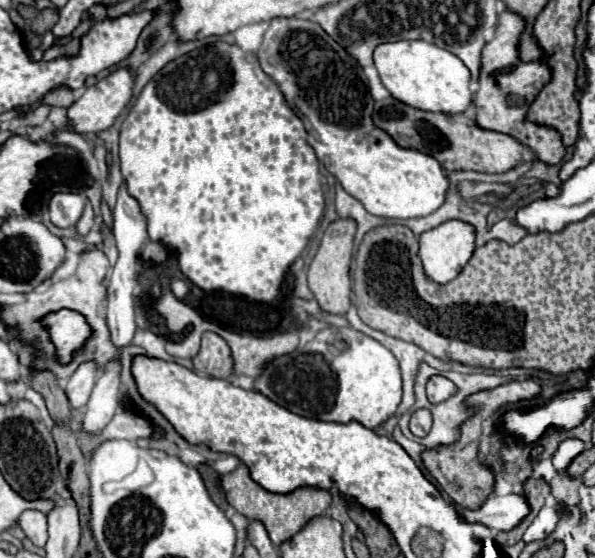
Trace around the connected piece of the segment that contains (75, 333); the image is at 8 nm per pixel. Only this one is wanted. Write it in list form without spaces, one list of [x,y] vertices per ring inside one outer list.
[[[60,310],[60,312],[48,314],[42,322],[50,328],[52,342],[62,362],[70,362],[74,350],[82,348],[84,340],[90,336],[88,322],[84,320],[82,314],[74,310]]]

